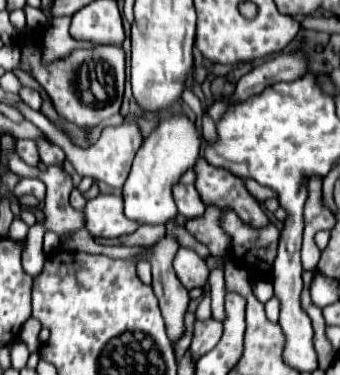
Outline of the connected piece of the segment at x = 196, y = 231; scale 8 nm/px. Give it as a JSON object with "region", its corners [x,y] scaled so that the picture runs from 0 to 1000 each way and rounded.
{"region":[[[609,552],[603,579],[591,579],[591,584],[556,584],[556,589],[544,595],[544,611],[550,611],[585,648],[609,653],[609,664],[615,664],[621,680],[656,680],[656,685],[668,685],[668,680],[674,680],[679,643],[674,643],[674,632],[662,627],[662,616],[644,605],[650,568],[656,568],[656,557]]]}

